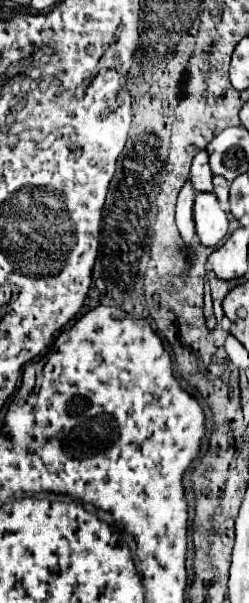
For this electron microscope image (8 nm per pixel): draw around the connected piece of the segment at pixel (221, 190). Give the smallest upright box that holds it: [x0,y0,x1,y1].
[213,175,229,205]

